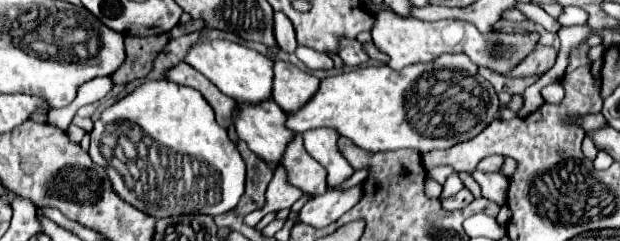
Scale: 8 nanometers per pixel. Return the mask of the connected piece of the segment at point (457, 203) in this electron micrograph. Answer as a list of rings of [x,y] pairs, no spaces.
[[[463,188],[463,190],[457,192],[455,196],[443,200],[443,206],[445,206],[445,210],[459,210],[459,208],[469,206],[469,202],[473,202],[473,194],[471,194],[467,188]]]

